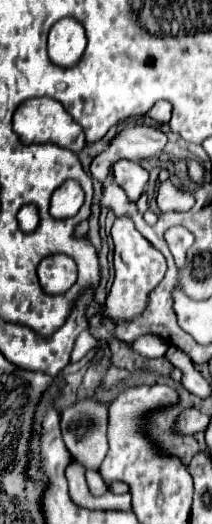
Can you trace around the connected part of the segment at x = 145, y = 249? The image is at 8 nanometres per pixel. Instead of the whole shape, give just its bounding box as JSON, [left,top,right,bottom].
[104,217,166,319]

